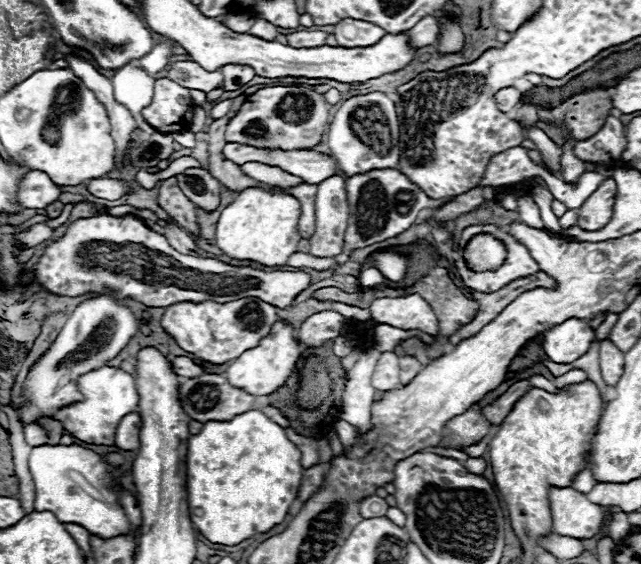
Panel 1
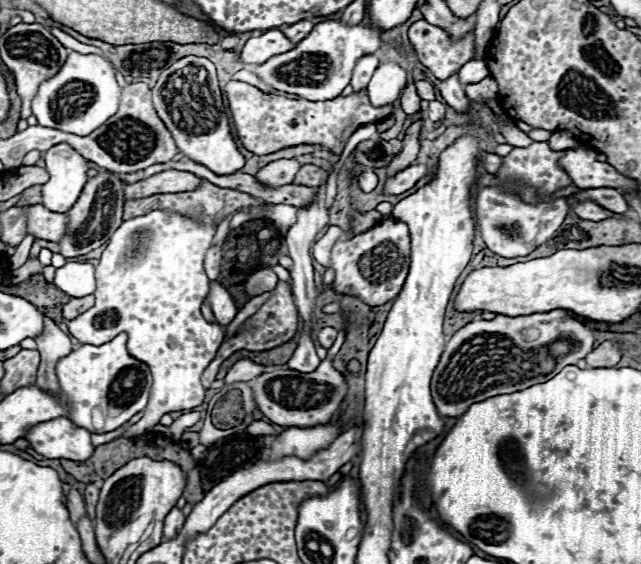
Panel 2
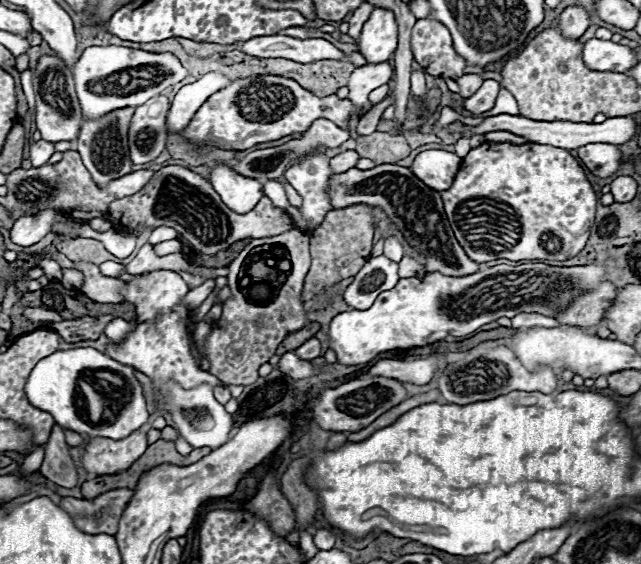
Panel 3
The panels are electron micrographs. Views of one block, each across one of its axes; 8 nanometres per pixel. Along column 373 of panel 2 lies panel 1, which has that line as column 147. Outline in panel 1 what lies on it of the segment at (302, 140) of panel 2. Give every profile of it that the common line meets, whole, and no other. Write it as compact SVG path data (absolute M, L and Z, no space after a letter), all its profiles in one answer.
M170 78L154 82L152 102L142 110L144 120L158 132L184 132L192 124L194 102L190 90Z

